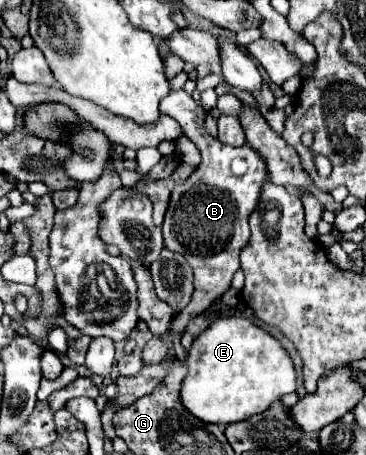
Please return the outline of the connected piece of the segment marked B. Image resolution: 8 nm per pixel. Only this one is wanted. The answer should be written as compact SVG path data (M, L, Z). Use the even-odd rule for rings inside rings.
M214 88L202 92L200 102L196 102L184 90L170 92L160 102L160 112L178 120L184 134L198 146L202 162L188 180L184 180L172 190L170 206L166 210L162 224L164 246L168 246L172 252L184 254L194 270L194 296L190 304L172 318L170 334L166 338L154 336L144 346L142 356L146 364L156 364L164 360L164 356L172 350L172 336L176 336L176 332L182 334L192 318L208 310L230 288L232 276L240 270L240 252L250 240L248 218L260 202L264 184L270 182L264 158L250 144L244 144L240 148L224 146L218 140L212 140L208 134L204 134L206 115L215 107Z

